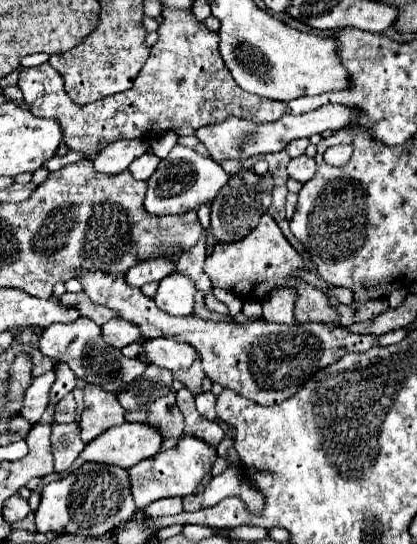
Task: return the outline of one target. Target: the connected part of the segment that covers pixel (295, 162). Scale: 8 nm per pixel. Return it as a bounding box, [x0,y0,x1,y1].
[287,155,315,183]

